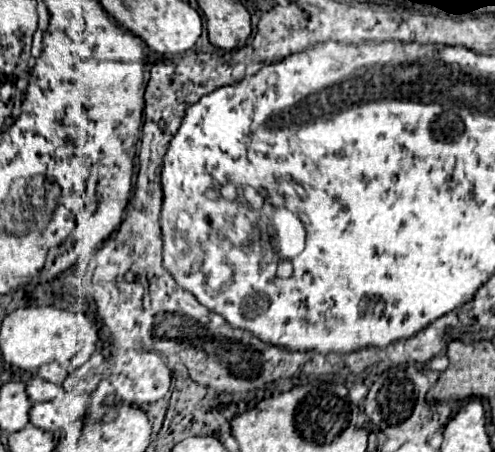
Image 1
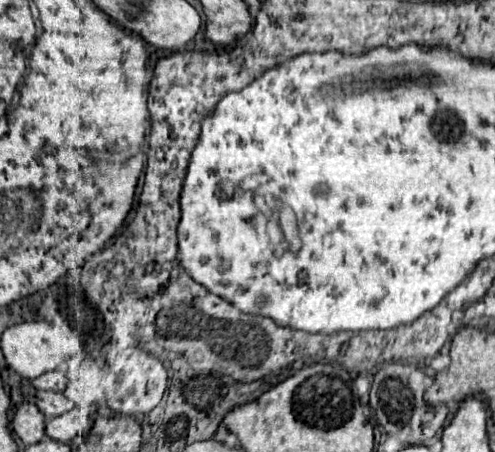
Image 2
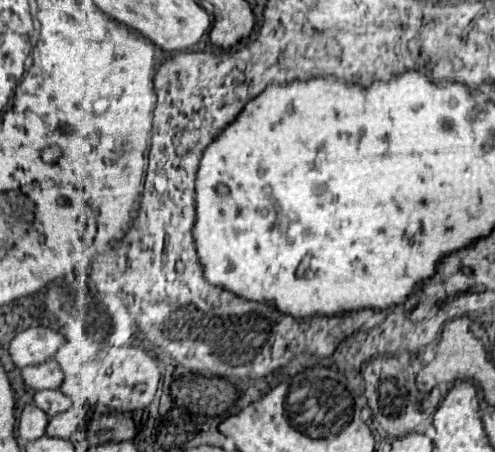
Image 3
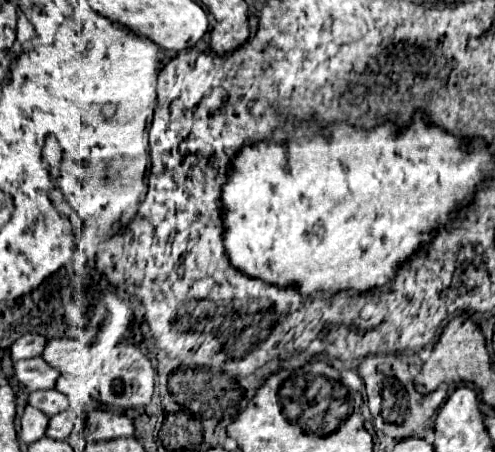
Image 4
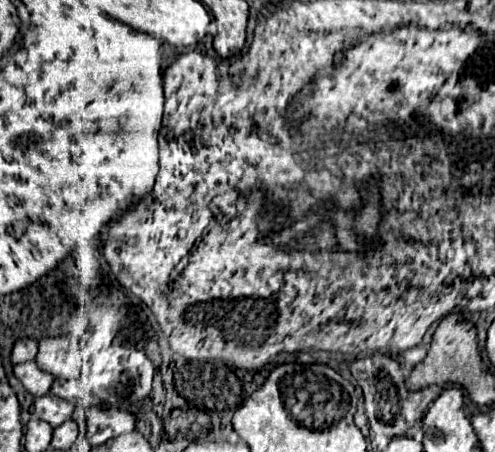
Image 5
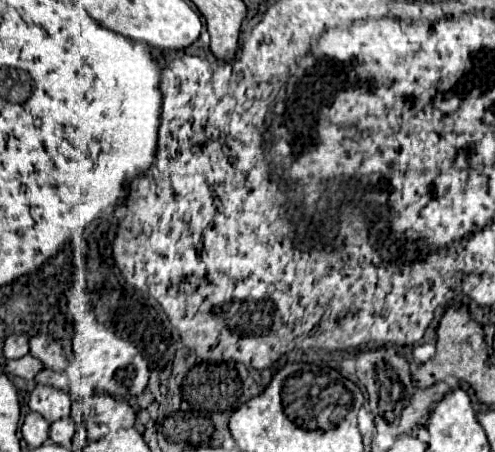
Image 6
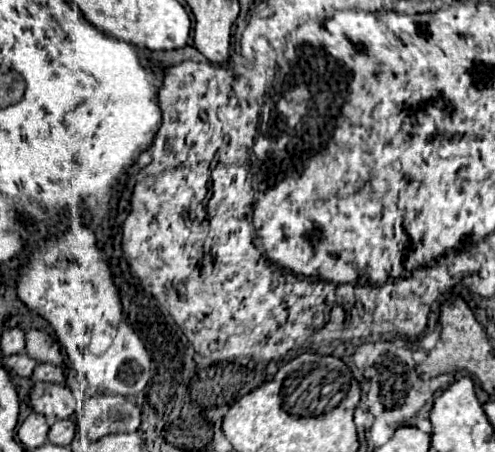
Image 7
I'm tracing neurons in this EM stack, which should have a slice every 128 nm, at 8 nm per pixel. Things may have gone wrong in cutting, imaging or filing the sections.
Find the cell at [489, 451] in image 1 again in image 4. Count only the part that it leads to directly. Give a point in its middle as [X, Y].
[462, 440]

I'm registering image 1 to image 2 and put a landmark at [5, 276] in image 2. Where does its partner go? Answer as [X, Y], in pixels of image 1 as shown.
[11, 263]

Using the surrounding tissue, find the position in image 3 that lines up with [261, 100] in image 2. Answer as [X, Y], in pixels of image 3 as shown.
[262, 99]

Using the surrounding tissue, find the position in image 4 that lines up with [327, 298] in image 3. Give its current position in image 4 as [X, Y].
[328, 301]

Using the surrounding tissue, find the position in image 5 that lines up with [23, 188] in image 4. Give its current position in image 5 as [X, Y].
[20, 188]

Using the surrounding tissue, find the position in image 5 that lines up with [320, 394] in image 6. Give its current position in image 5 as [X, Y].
[319, 392]

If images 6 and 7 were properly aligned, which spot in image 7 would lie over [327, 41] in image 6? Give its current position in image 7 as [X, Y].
[319, 38]

